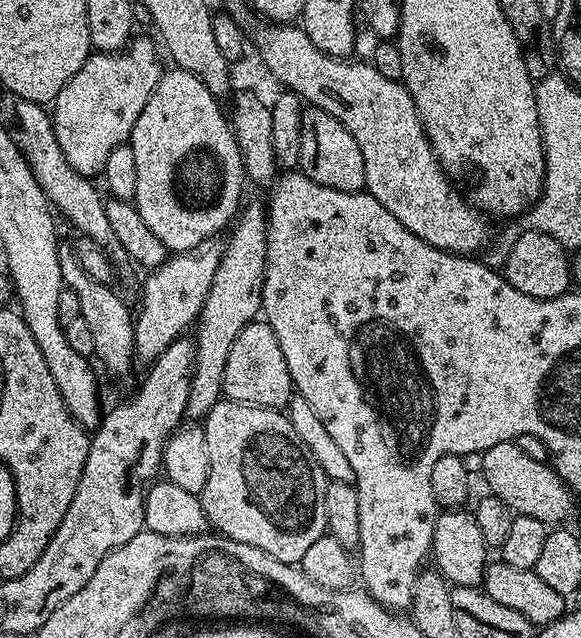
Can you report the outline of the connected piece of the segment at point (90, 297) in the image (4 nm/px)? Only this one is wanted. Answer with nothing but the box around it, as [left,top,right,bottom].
[58,243,136,376]

